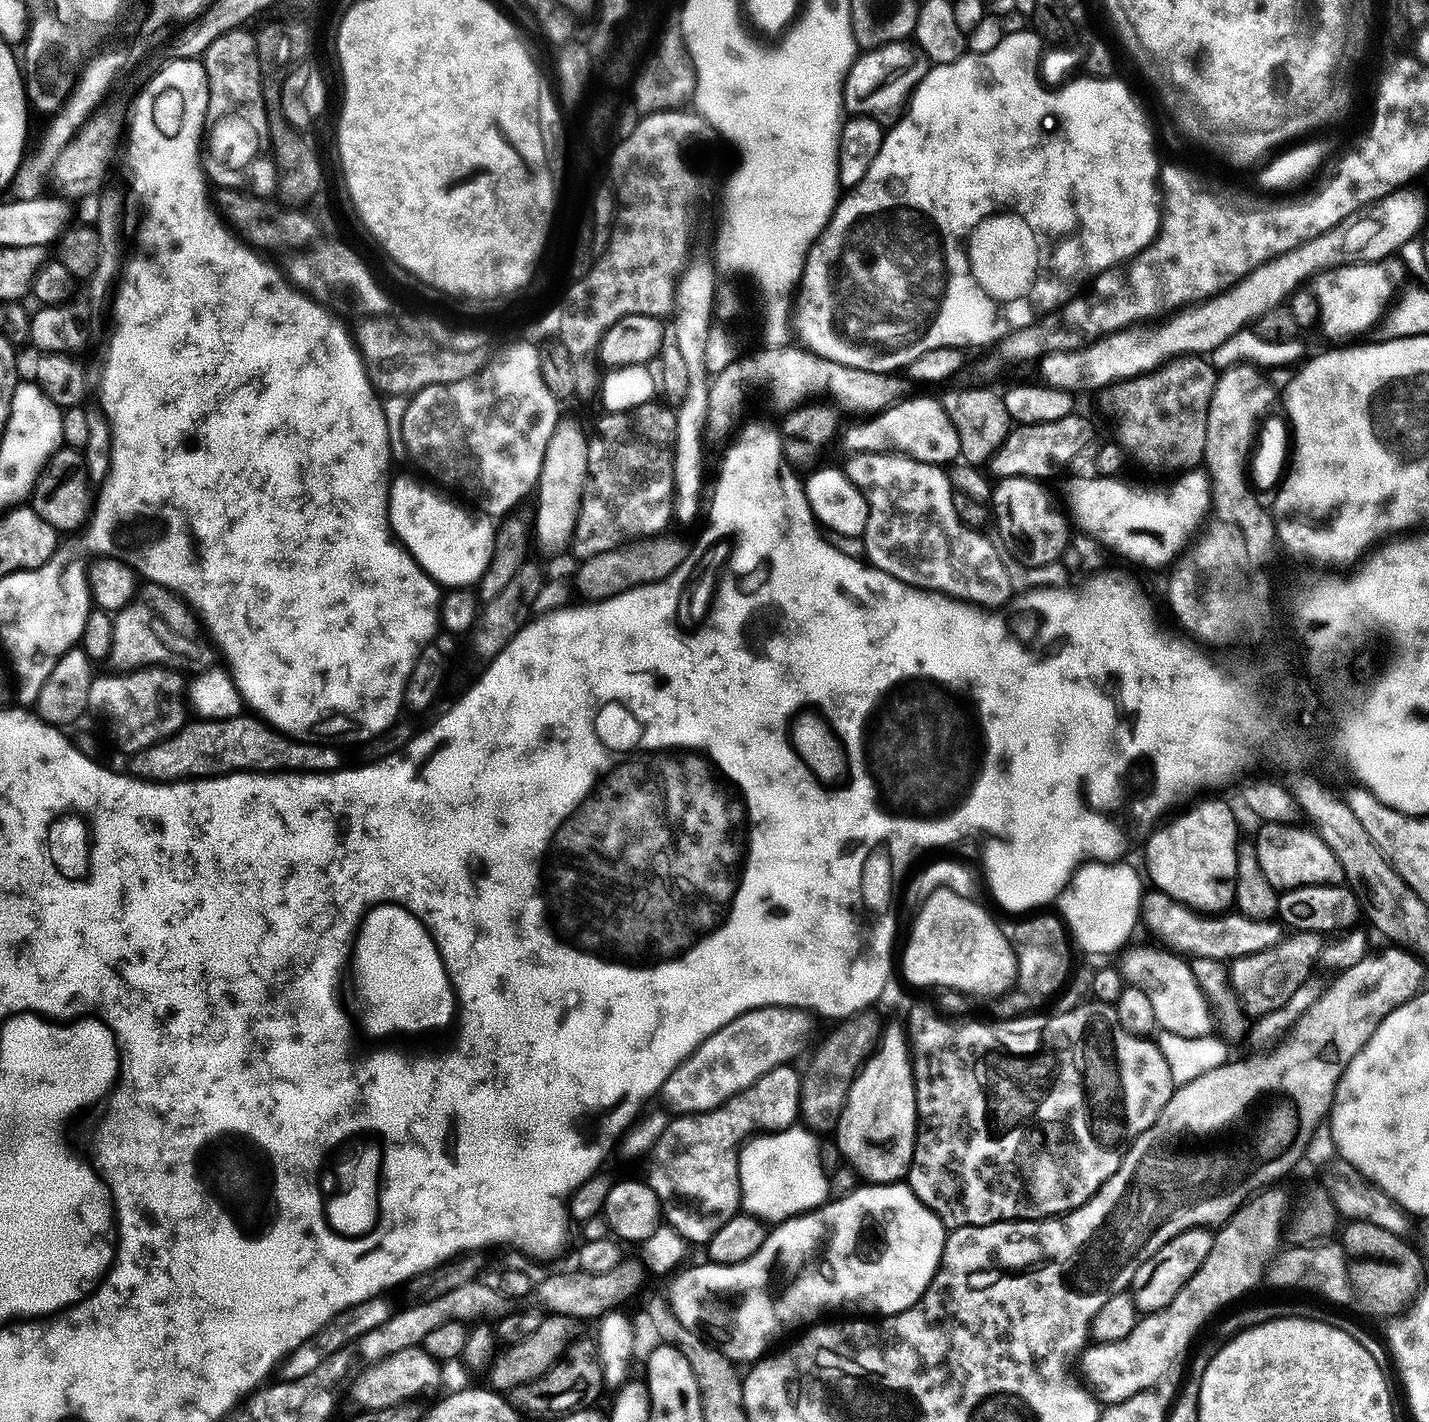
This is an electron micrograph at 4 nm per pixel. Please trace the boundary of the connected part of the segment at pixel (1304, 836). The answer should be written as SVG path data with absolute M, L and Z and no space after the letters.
M1299 823L1259 825L1254 843L1258 854L1258 866L1262 866L1262 874L1266 874L1266 882L1270 882L1277 890L1287 890L1311 884L1338 884L1344 880L1342 866L1338 866L1338 858L1322 842L1322 838L1311 827L1299 828Z

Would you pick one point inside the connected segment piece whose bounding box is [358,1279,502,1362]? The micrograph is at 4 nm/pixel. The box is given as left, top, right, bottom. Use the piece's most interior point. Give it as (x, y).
(407, 1329)

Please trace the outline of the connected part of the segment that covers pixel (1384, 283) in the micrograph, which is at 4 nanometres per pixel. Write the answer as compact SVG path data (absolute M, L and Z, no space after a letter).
M1351 264L1321 272L1314 280L1314 291L1320 307L1318 328L1332 342L1340 342L1343 336L1356 336L1367 328L1375 329L1385 319L1392 298L1392 276L1379 264Z

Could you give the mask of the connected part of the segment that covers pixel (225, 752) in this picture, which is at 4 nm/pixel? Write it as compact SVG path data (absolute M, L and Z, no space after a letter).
M241 714L225 720L193 719L173 736L135 753L131 757L131 775L167 784L177 780L199 780L205 776L228 776L231 772L334 772L341 767L340 752L328 742L305 742L279 732L255 714Z

